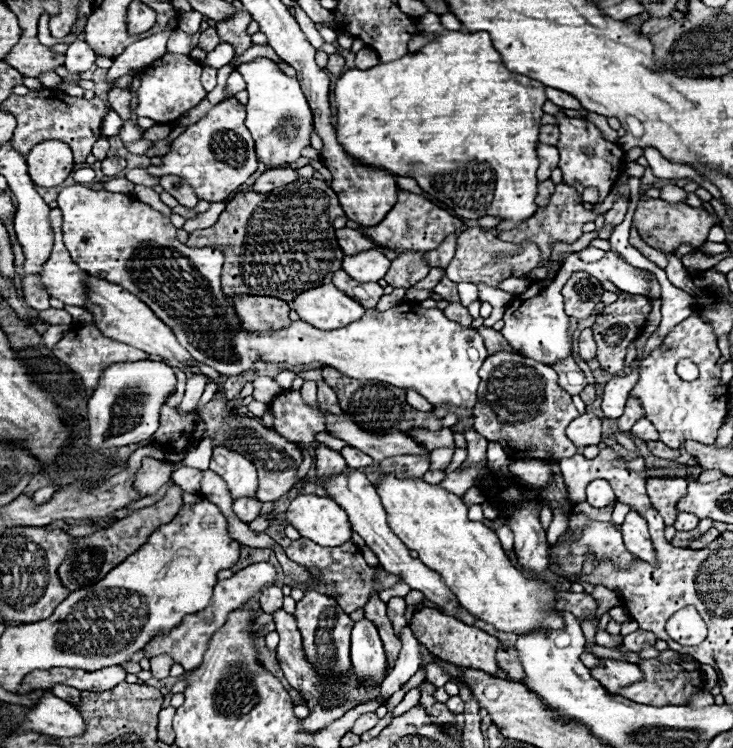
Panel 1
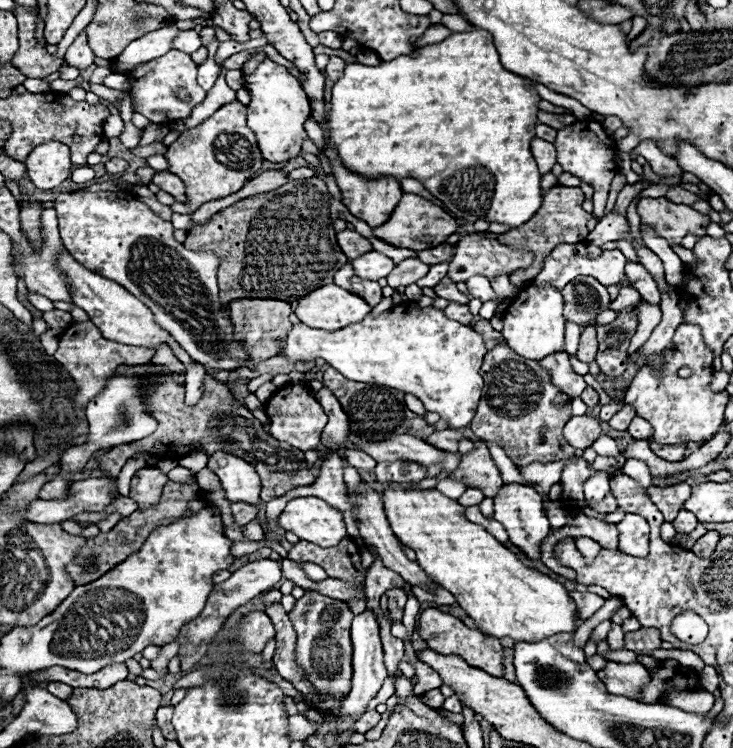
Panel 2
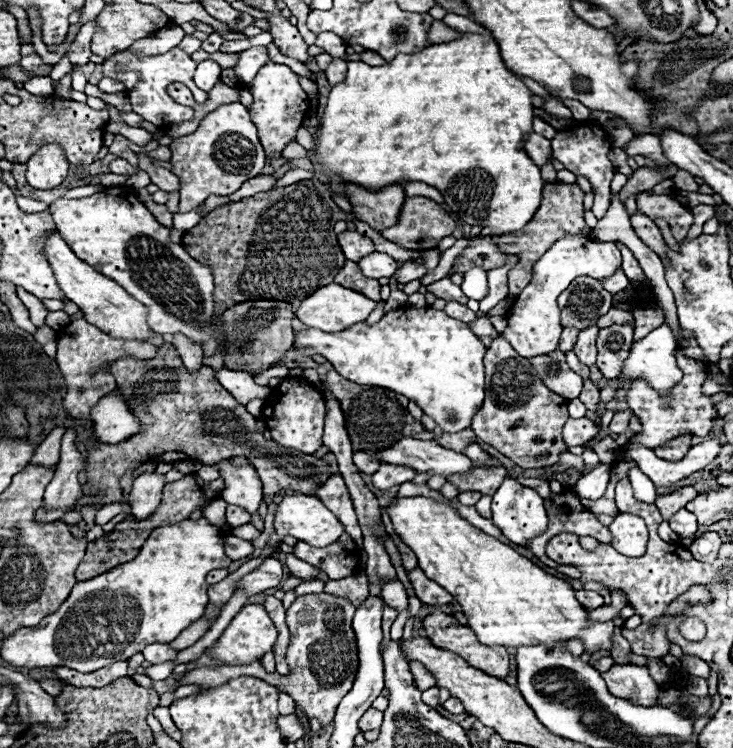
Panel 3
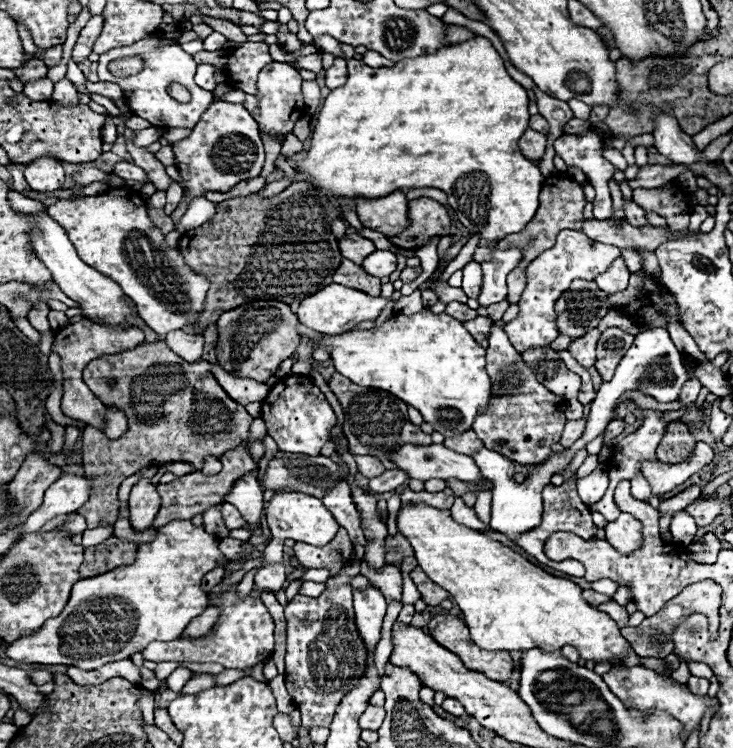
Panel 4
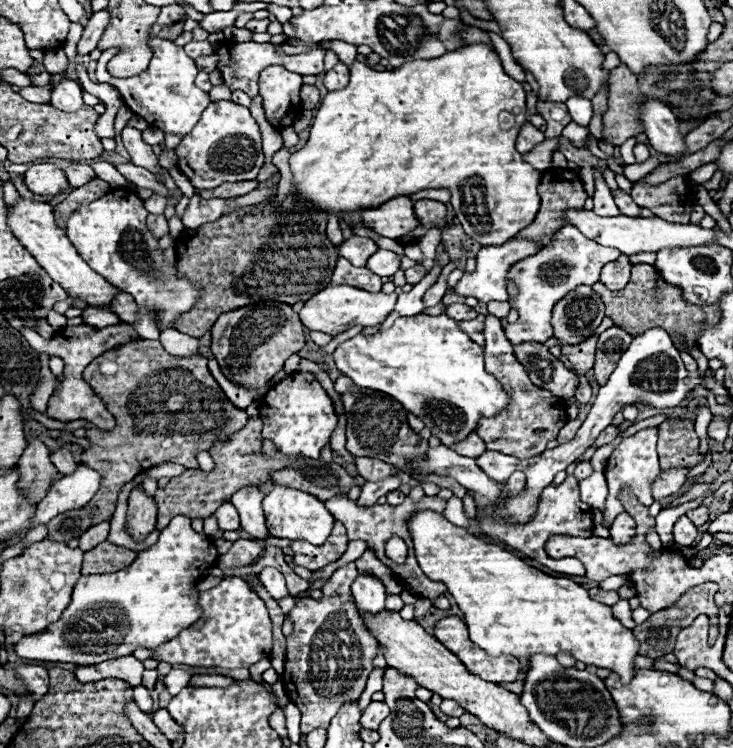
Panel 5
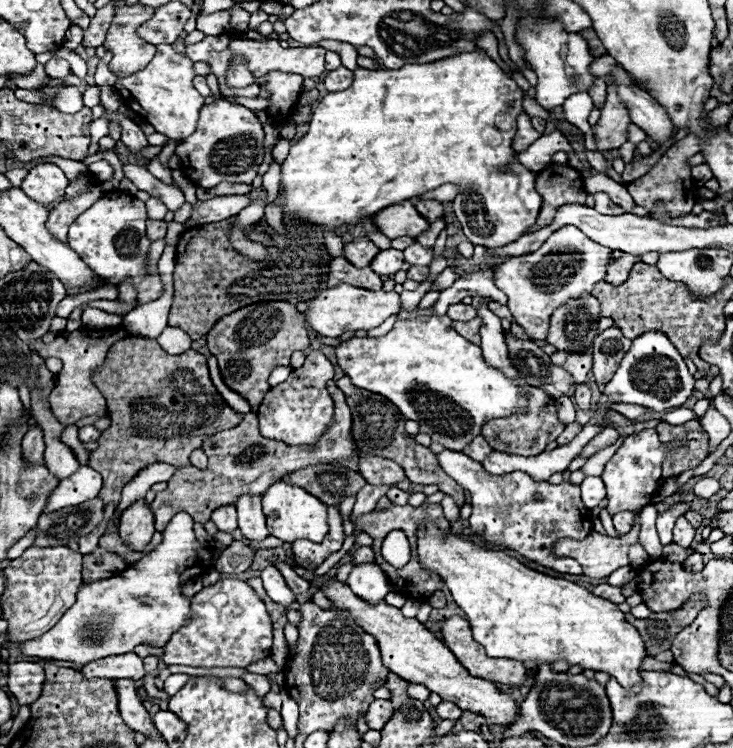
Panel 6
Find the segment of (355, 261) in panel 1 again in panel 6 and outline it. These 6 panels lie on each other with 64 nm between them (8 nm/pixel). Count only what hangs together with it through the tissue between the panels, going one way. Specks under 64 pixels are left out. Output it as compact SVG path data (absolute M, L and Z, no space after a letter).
M380 250L378 256L374 256L370 268L374 268L374 272L378 272L380 276L392 276L396 274L404 264L404 254L400 250Z

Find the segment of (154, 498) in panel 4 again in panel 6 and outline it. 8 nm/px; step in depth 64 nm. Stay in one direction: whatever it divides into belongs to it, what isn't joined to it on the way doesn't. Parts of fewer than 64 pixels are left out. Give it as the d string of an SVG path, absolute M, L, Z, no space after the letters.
M144 498L132 502L120 520L120 538L134 550L142 550L154 534L154 514Z

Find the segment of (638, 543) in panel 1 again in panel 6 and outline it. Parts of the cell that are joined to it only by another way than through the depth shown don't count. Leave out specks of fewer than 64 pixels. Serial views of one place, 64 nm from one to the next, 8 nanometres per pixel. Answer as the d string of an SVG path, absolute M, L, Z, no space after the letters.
M618 512L618 514L614 514L612 516L612 520L614 520L614 528L616 528L616 532L620 534L620 536L624 536L624 534L628 534L630 530L632 530L632 526L634 526L634 512Z

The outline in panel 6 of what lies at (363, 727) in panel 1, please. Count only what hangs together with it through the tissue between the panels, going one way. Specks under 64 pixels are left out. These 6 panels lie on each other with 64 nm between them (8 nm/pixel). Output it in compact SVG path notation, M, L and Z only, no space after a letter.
M374 700L368 706L368 712L364 716L368 728L372 730L382 730L382 726L386 724L386 720L392 716L392 704L390 700Z

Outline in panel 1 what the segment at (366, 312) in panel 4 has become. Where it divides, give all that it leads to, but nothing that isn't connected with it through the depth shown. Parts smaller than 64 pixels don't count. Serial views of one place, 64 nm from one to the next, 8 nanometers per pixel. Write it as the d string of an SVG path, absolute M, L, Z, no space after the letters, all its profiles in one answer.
M334 284L312 288L294 298L294 310L298 316L320 330L342 328L364 314L364 308L340 292Z

